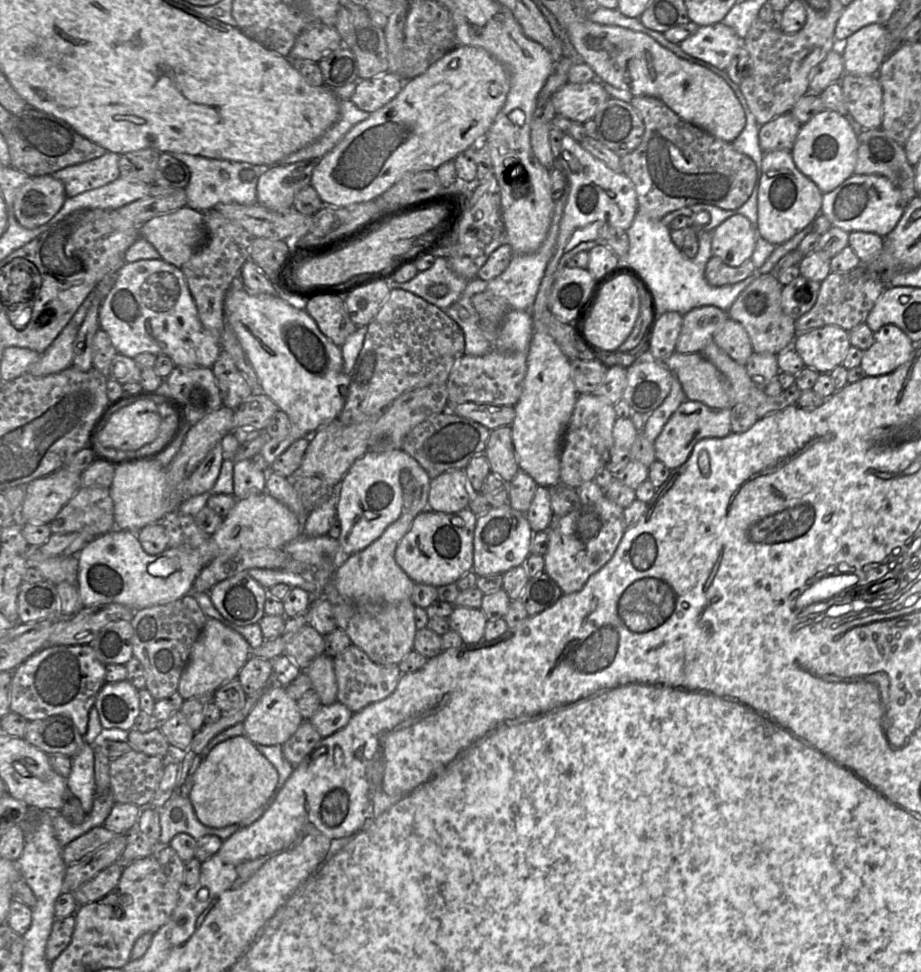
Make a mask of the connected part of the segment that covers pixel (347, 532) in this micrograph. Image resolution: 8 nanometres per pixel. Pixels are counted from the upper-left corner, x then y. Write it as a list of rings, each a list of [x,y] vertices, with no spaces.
[[[401,449],[383,453],[367,451],[355,460],[342,477],[340,496],[336,504],[336,519],[340,524],[340,534],[337,540],[344,554],[350,556],[363,550],[401,516],[403,488],[399,476],[402,470],[407,470],[413,476],[415,490],[418,490],[420,483],[422,505],[428,507],[431,479],[420,464]]]

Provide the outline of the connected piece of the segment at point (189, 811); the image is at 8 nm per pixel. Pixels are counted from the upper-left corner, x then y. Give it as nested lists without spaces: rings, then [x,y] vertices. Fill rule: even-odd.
[[[172,794],[158,810],[161,834],[159,846],[169,846],[172,838],[180,833],[192,836],[195,840],[206,835],[214,835],[226,840],[236,831],[238,823],[224,828],[211,828],[203,825],[197,818],[189,797]]]

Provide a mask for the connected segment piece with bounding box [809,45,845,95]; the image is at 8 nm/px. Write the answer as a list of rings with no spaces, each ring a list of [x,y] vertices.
[[[839,45],[828,52],[826,57],[812,69],[809,93],[819,95],[830,84],[839,82],[845,74]]]

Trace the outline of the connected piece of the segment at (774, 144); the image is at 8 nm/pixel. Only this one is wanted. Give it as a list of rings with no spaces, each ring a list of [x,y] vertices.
[[[791,112],[779,115],[759,127],[759,146],[763,152],[791,151],[801,125]]]

